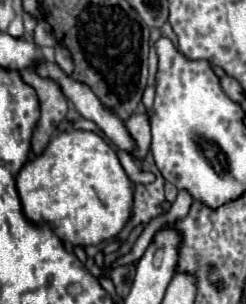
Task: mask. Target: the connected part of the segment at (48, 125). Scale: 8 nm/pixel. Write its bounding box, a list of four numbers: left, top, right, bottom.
[20,70,68,156]

